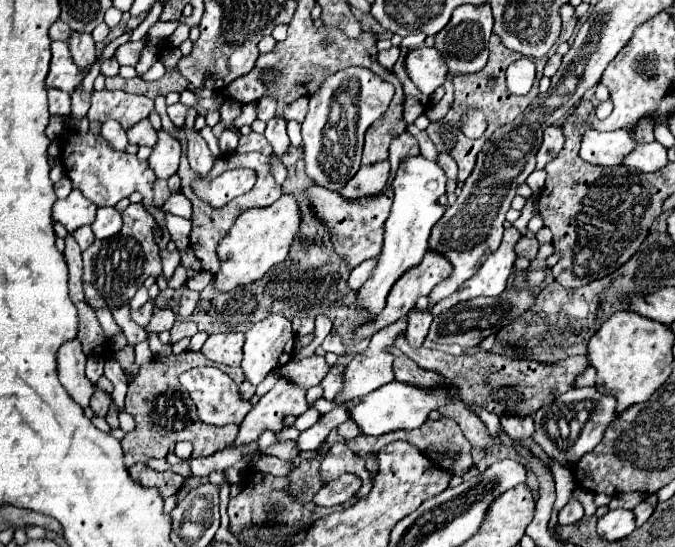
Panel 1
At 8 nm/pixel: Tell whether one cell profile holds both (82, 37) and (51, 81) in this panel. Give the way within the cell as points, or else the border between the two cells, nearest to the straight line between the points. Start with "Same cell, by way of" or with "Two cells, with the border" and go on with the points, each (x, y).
Two cells, with the border (67, 41), (73, 61), (81, 69), (86, 69), (87, 67), (89, 68)

